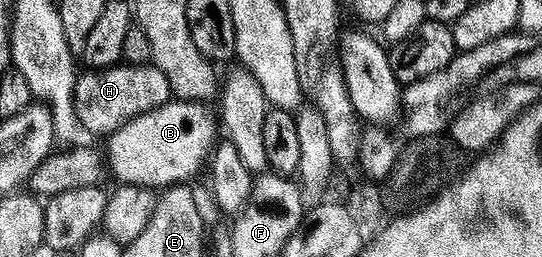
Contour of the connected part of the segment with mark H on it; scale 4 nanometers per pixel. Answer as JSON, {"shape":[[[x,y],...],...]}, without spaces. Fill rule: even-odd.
{"shape":[[[121,56],[110,62],[87,62],[74,70],[66,86],[66,106],[90,134],[108,136],[128,120],[171,101],[170,85],[164,72],[153,64],[134,65]]]}

